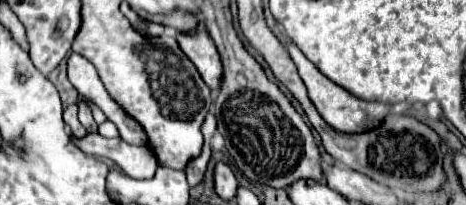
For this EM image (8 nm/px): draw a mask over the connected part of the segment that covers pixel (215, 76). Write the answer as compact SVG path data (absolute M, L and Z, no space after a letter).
M199 21L199 27L195 31L177 33L177 43L183 53L193 61L207 87L211 91L217 91L223 81L223 65L219 51L205 29L205 23Z

